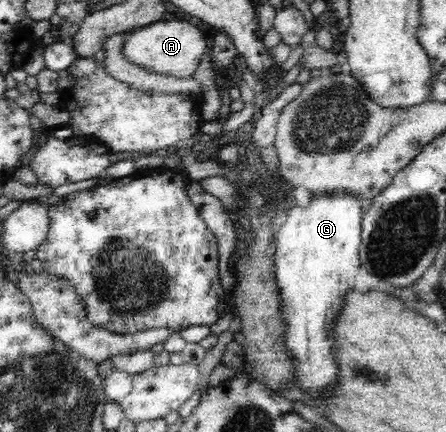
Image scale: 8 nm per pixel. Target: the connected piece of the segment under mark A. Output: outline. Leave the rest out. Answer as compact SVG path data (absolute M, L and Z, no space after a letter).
M158 20L149 23L146 28L136 29L136 32L128 34L124 45L124 58L138 64L139 67L165 74L176 78L190 78L193 76L204 53L209 50L206 45L204 32L200 30L194 20Z

